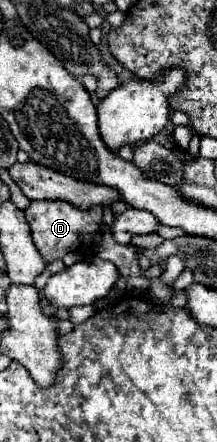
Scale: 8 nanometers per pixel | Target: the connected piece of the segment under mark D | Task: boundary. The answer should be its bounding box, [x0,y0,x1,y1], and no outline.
[26,202,102,262]

